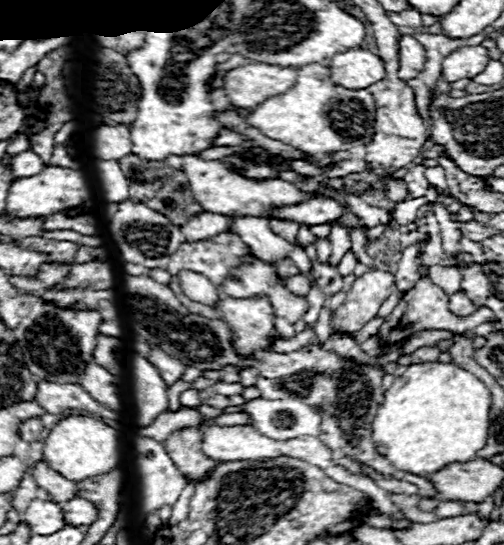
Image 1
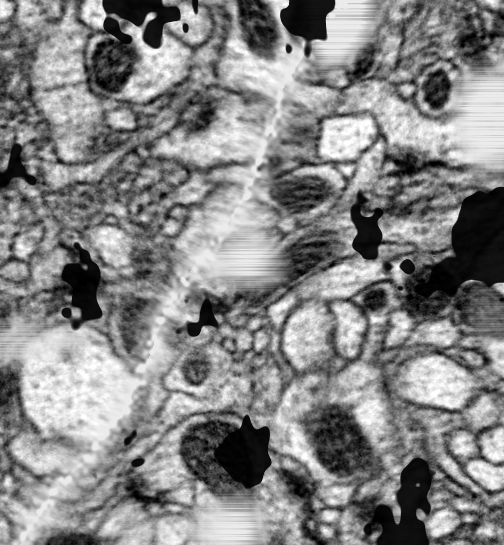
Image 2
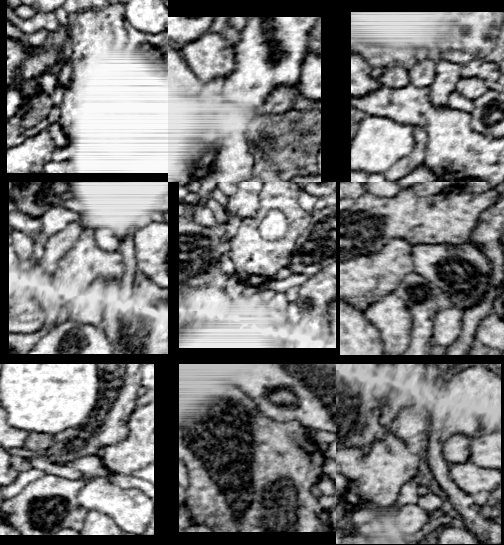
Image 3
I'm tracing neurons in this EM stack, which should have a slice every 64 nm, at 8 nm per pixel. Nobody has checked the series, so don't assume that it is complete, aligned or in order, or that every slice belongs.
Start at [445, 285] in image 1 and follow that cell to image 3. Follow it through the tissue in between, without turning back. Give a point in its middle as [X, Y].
[57, 246]

